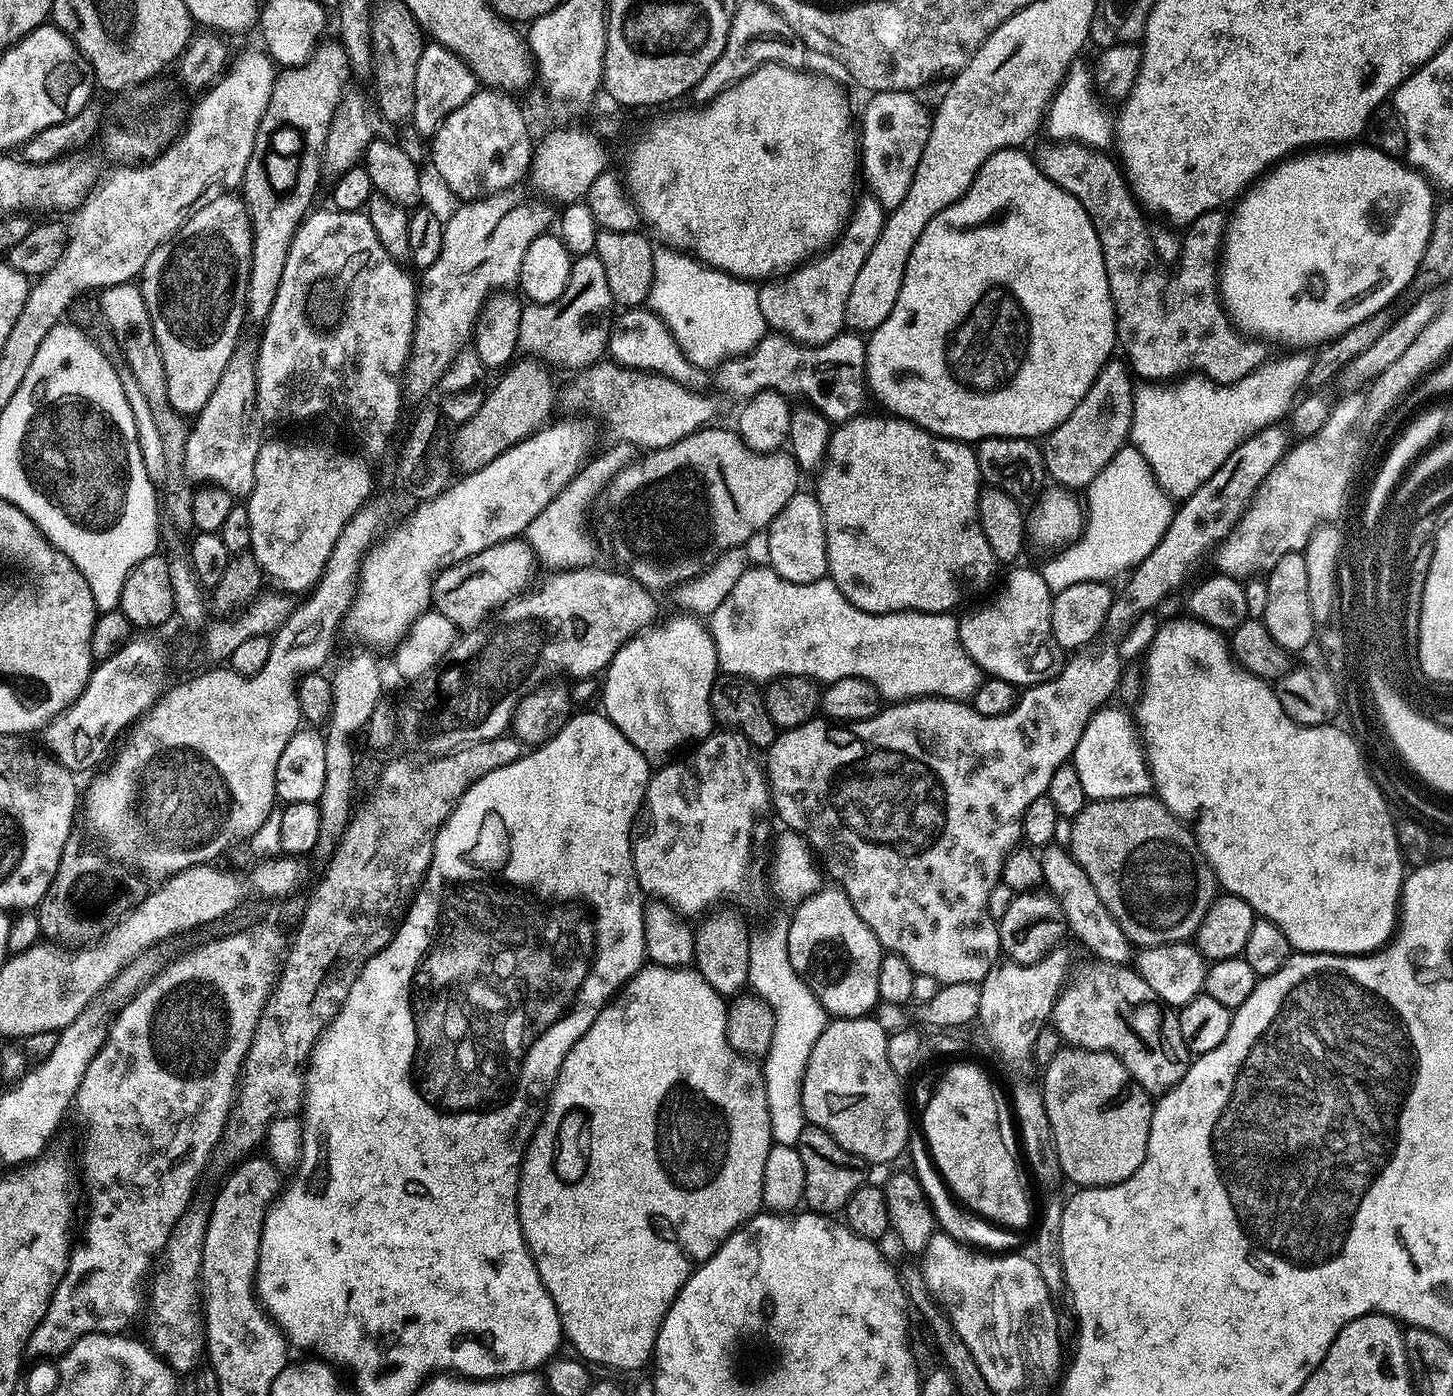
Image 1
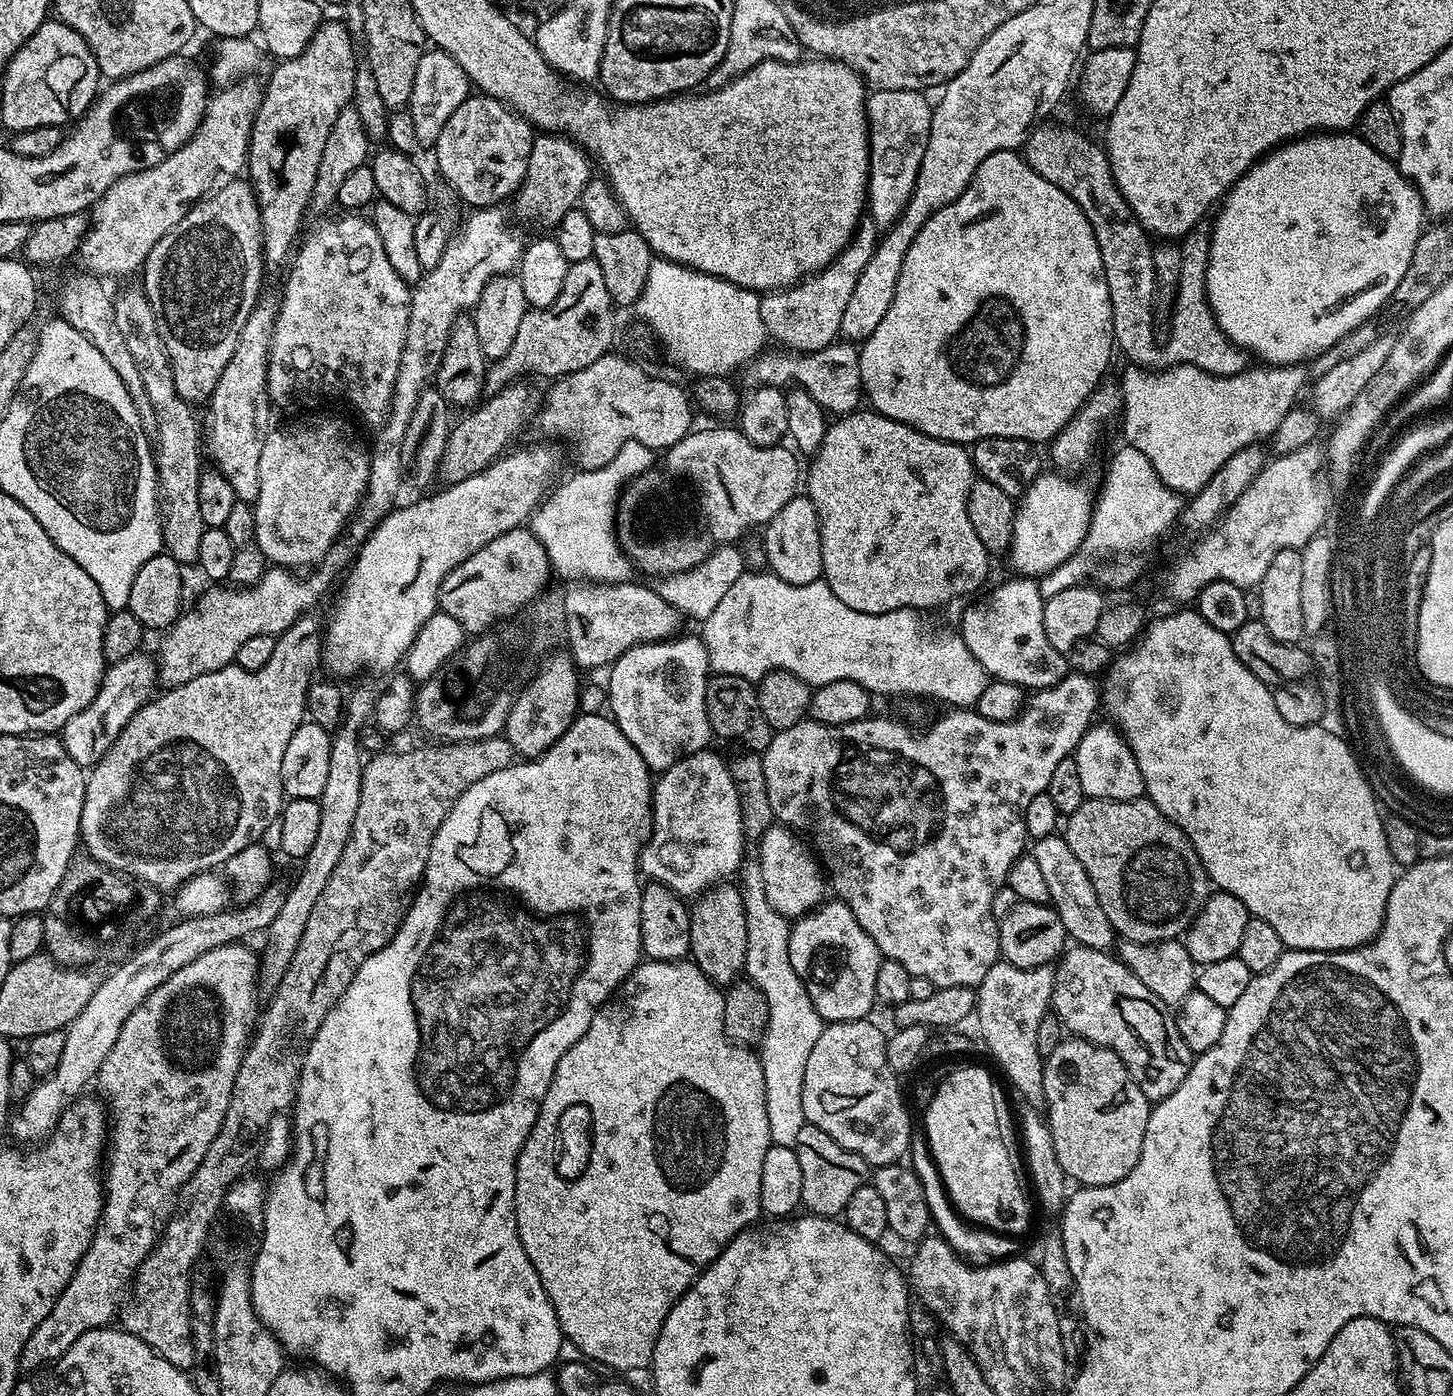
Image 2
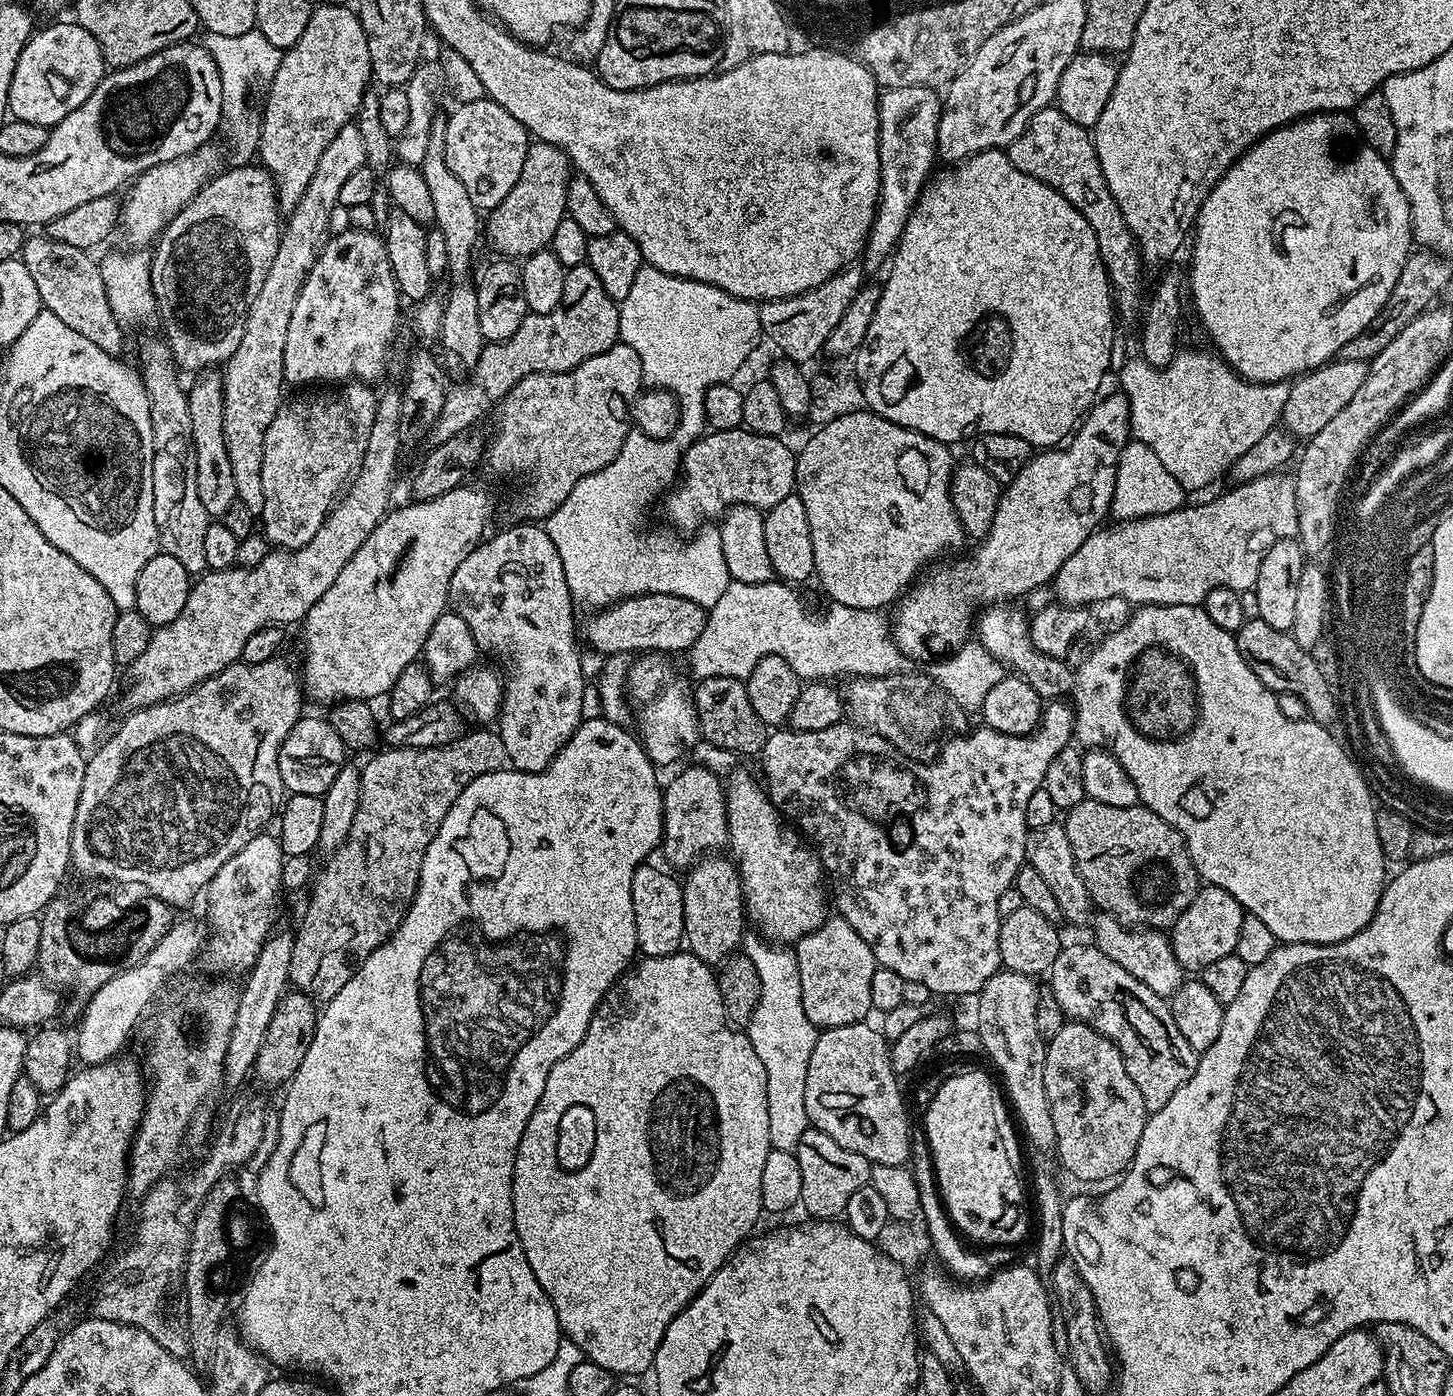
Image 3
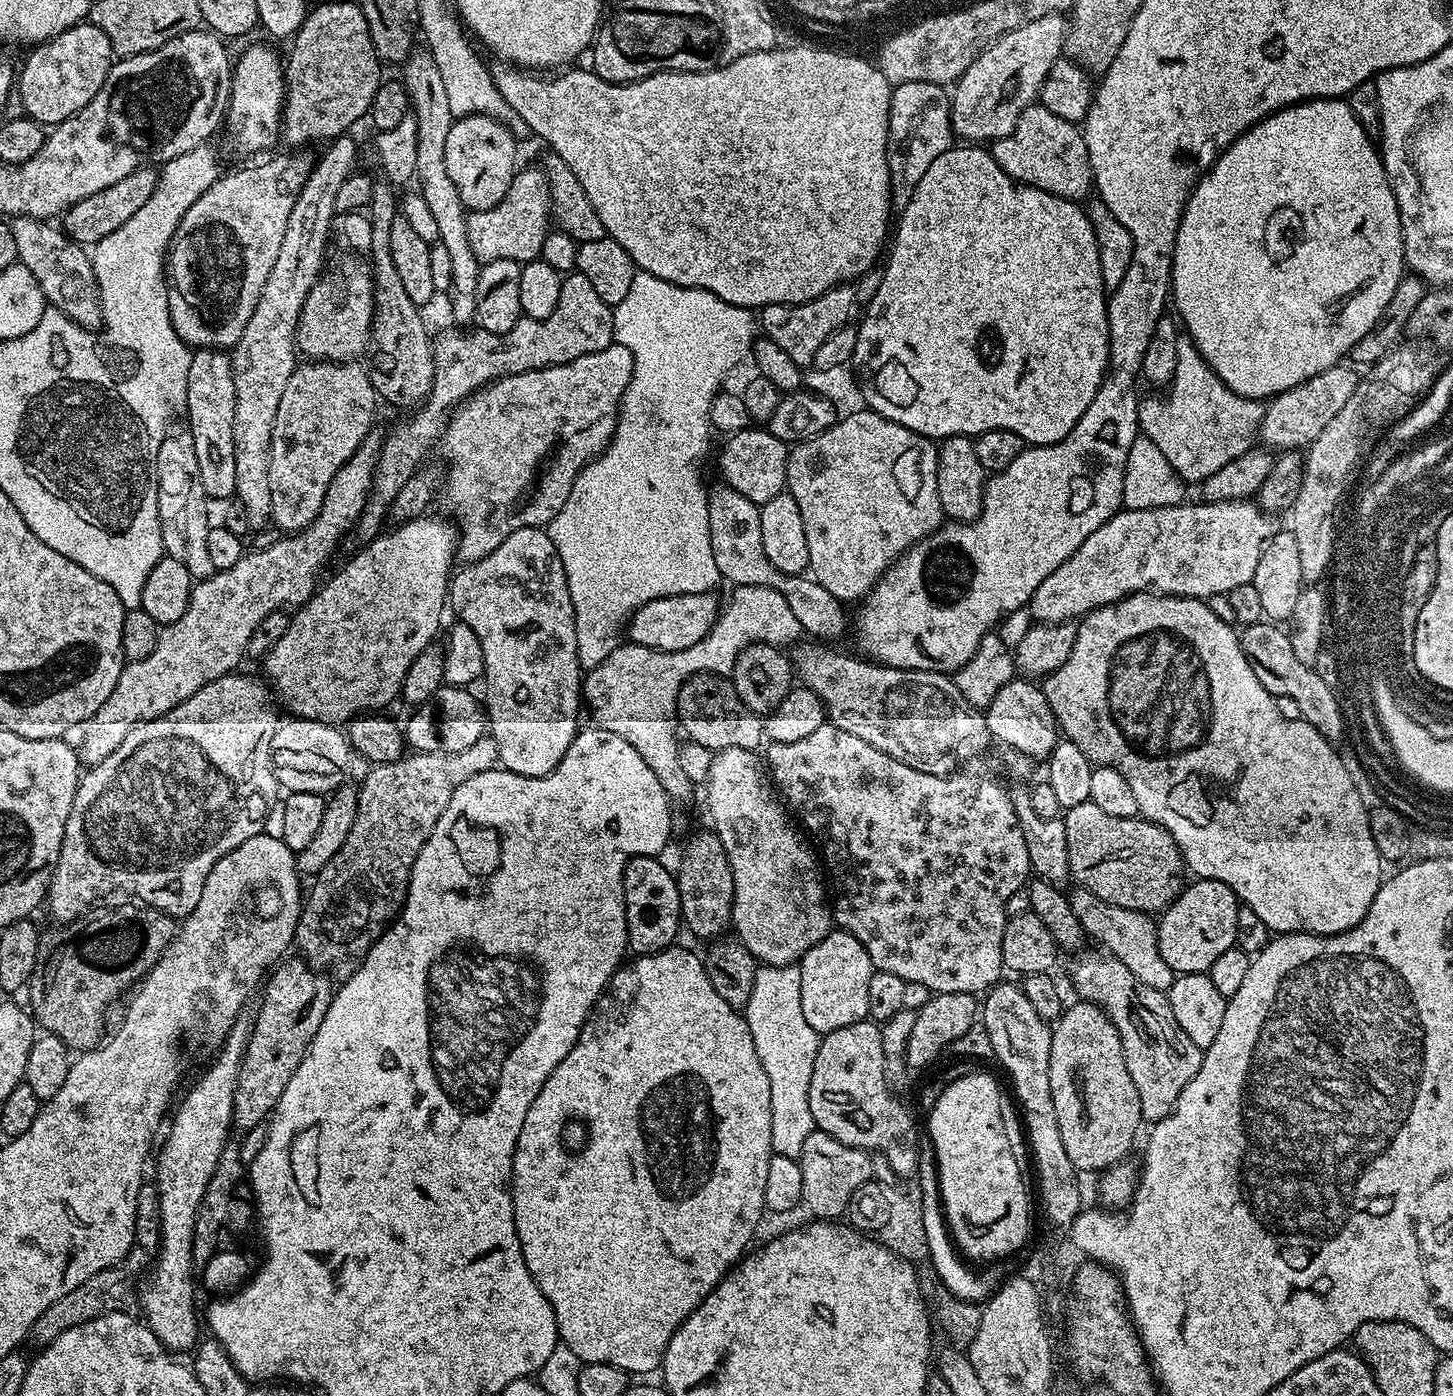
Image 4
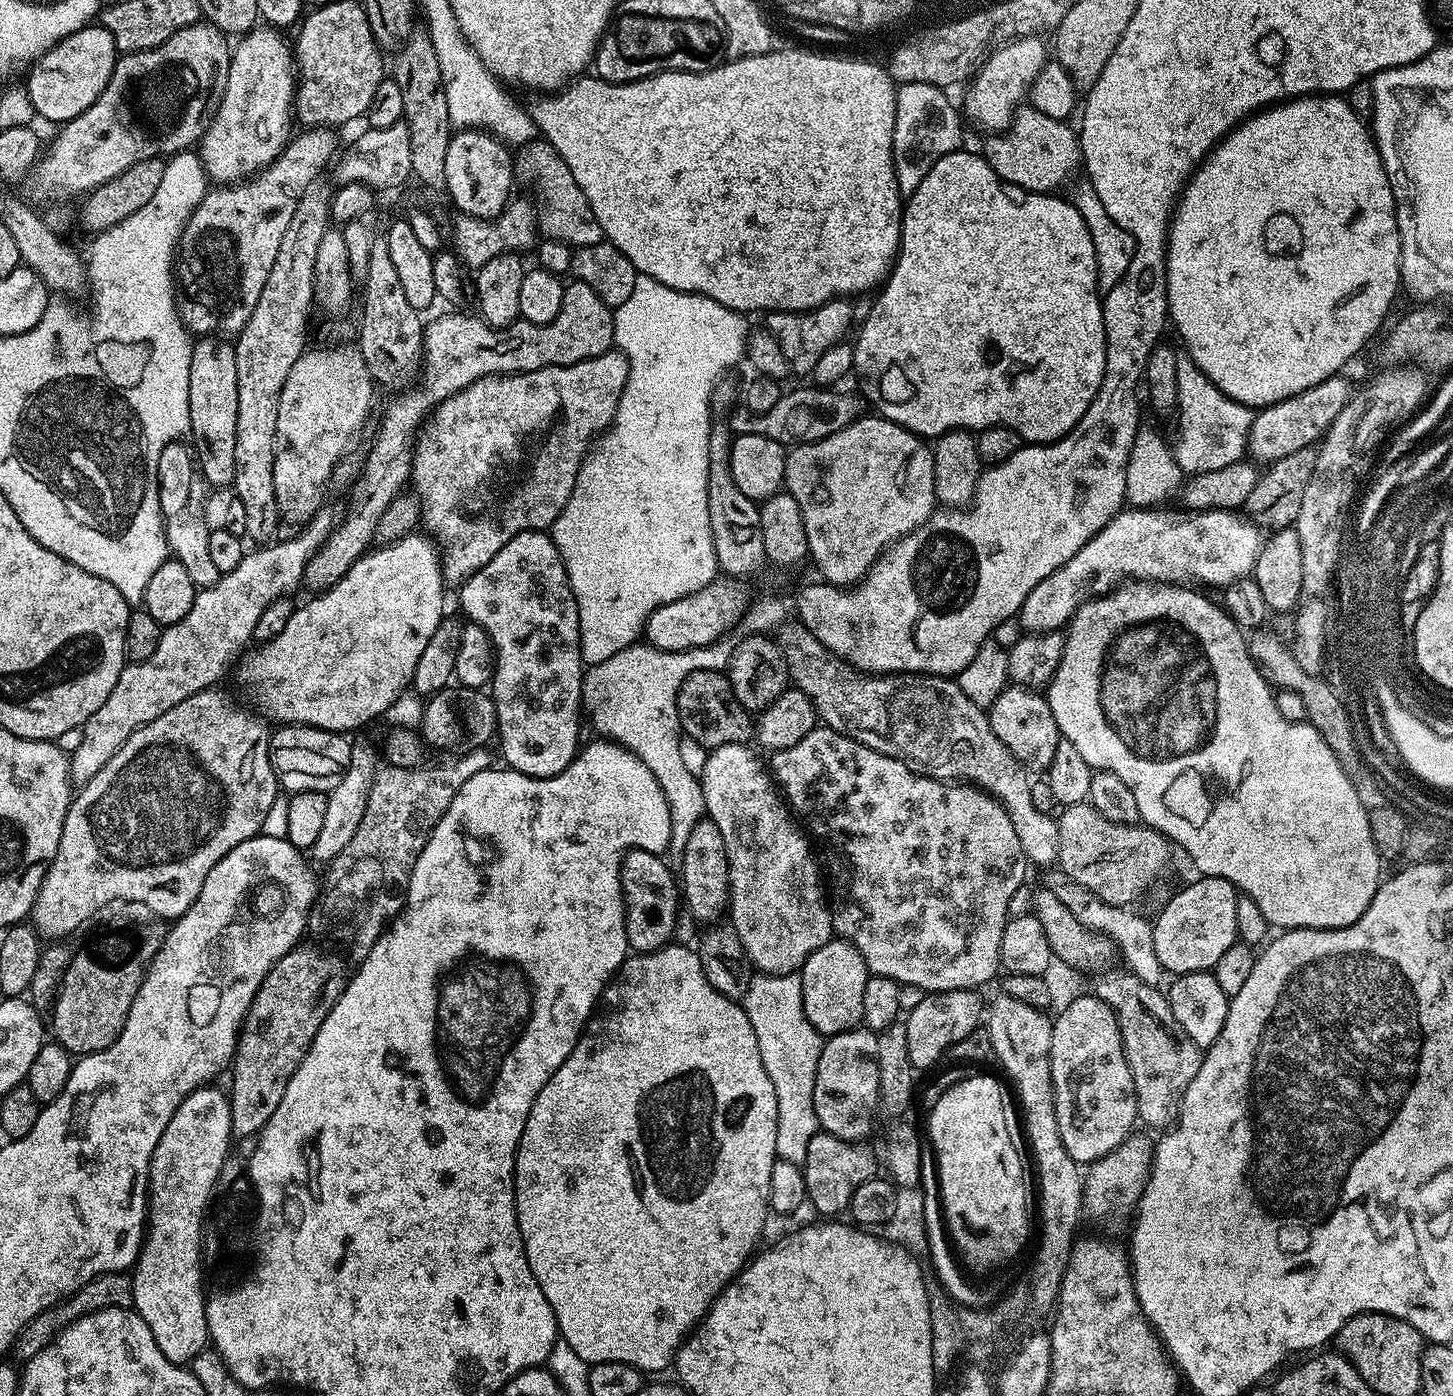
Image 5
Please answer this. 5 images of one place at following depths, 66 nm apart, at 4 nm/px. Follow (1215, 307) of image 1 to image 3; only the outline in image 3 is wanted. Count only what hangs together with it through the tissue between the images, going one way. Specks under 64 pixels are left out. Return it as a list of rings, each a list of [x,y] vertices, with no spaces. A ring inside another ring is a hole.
[[[1049,106],[1038,114],[1034,114],[1032,123],[1020,137],[1009,144],[1007,149],[1010,162],[1022,174],[1030,174],[1038,178],[1038,182],[1057,188],[1062,195],[1090,222],[1098,238],[1098,250],[1102,254],[1104,269],[1108,272],[1109,281],[1115,289],[1114,304],[1118,309],[1121,321],[1137,319],[1136,307],[1141,307],[1140,283],[1144,276],[1140,273],[1142,261],[1140,249],[1132,237],[1132,231],[1126,226],[1126,218],[1122,218],[1122,210],[1118,210],[1118,202],[1110,194],[1110,186],[1106,186],[1106,178],[1102,174],[1102,166],[1098,162],[1095,139],[1089,129],[1078,126],[1066,118],[1059,108]]]

